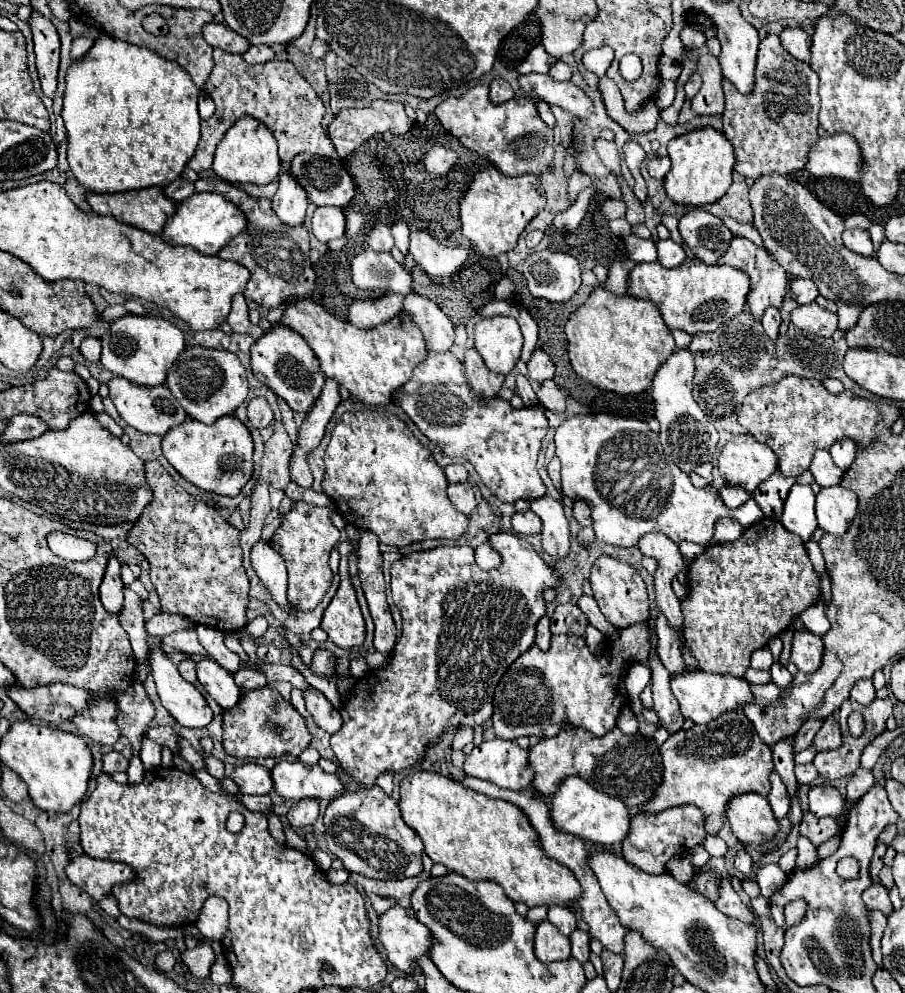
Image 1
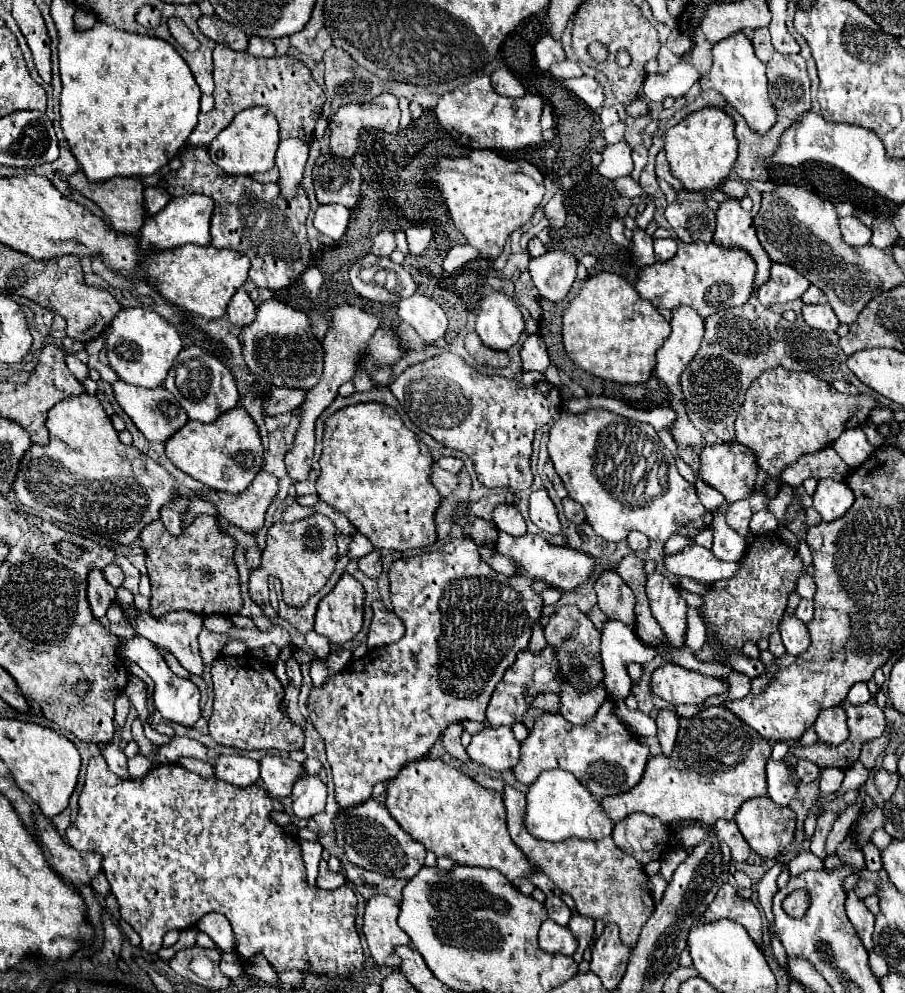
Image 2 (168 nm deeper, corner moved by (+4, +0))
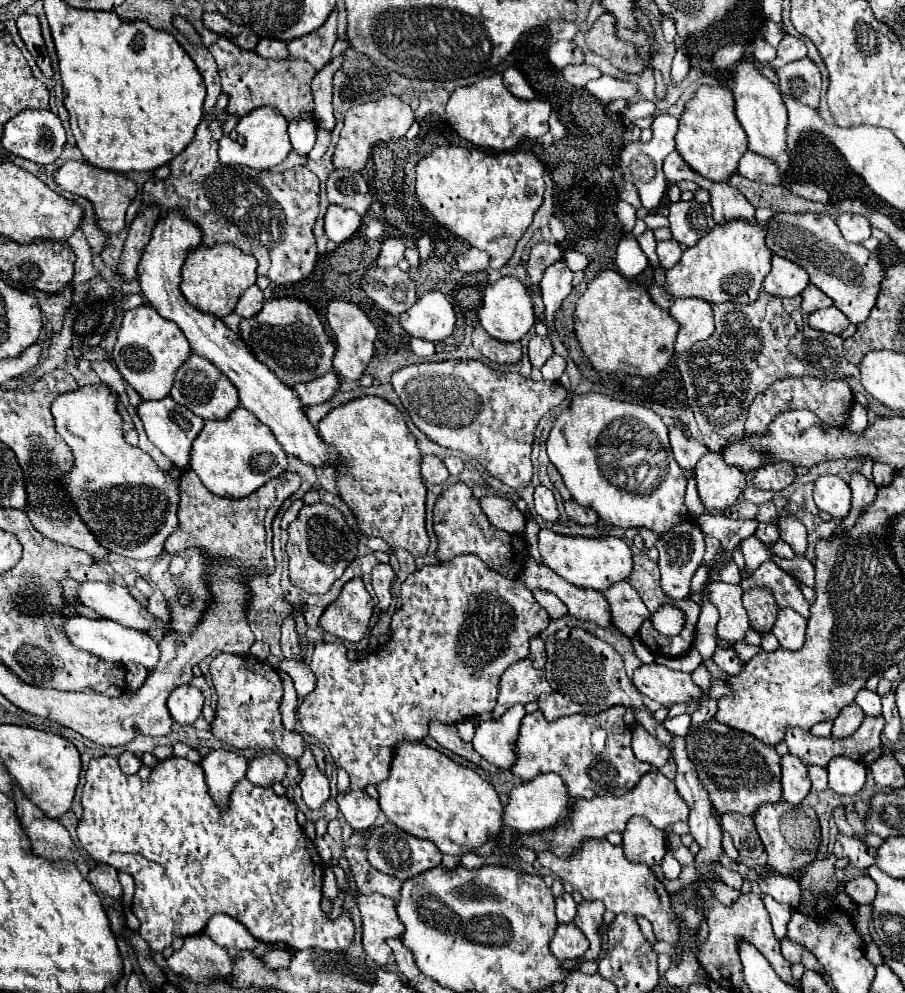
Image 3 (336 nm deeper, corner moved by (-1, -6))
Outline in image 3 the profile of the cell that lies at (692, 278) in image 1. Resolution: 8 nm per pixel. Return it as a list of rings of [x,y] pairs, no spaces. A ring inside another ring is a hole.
[[[729,220],[717,224],[695,246],[687,248],[681,260],[667,270],[665,290],[673,298],[703,298],[709,304],[737,300],[743,304],[753,302],[759,296],[761,282],[771,268],[771,250],[765,244],[765,228],[757,222]]]

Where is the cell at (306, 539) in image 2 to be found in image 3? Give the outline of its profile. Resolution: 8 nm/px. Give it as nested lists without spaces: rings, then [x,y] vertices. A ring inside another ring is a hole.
[[[323,502],[305,504],[299,516],[289,524],[289,542],[285,548],[289,558],[289,578],[297,588],[309,594],[325,594],[353,562],[353,558],[357,556],[357,548],[357,530],[349,526],[345,514],[339,508]]]

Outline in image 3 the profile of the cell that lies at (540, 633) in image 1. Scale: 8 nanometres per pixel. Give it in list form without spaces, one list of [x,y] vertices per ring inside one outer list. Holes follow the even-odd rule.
[[[539,636],[531,638],[531,654],[529,654],[529,658],[531,658],[535,668],[545,666],[545,642]]]

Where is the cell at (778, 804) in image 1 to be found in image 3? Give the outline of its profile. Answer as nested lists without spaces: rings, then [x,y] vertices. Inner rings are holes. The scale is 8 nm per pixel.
[[[785,754],[781,758],[783,768],[783,800],[797,806],[811,790],[811,780],[807,774],[807,766],[795,758],[793,754]]]

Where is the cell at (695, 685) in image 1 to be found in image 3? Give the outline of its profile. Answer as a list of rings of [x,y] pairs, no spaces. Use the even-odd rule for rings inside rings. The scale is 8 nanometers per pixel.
[[[661,664],[639,666],[633,672],[633,686],[647,698],[673,706],[687,702],[691,696],[701,696],[701,688],[691,680],[691,674],[677,672]]]

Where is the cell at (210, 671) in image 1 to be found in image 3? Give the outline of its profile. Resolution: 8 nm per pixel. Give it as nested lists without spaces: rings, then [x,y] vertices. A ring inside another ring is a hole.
[[[81,582],[77,588],[77,598],[83,606],[95,610],[99,616],[119,622],[123,626],[131,626],[133,630],[155,630],[163,628],[165,632],[171,632],[167,624],[159,624],[151,618],[145,606],[141,606],[125,586],[119,586],[117,582],[105,584],[105,582]]]

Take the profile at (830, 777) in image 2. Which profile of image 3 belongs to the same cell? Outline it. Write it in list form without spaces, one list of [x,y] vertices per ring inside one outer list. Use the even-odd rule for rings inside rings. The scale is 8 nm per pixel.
[[[835,756],[829,762],[827,772],[829,772],[829,788],[835,790],[837,794],[847,796],[857,794],[863,788],[867,776],[865,764],[847,756]]]

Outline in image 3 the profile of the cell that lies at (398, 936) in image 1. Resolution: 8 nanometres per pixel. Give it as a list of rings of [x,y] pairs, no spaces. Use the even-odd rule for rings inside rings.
[[[357,894],[357,906],[361,912],[363,950],[379,966],[393,964],[395,960],[385,940],[399,938],[403,934],[403,924],[395,912],[395,902],[383,894]]]

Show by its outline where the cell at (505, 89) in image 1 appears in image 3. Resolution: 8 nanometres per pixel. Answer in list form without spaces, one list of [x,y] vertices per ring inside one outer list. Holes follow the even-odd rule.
[[[507,68],[503,72],[503,82],[507,86],[507,90],[511,94],[515,94],[517,98],[523,98],[523,100],[533,100],[535,98],[535,92],[533,88],[527,84],[527,80],[523,78],[523,74],[517,70],[517,68]]]

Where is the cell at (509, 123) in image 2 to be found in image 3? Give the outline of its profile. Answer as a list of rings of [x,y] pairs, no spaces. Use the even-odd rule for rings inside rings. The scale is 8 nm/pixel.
[[[493,74],[489,78],[477,80],[475,84],[457,88],[447,102],[447,122],[453,130],[467,142],[493,148],[493,150],[511,150],[523,138],[539,138],[549,132],[547,120],[551,114],[551,106],[545,100],[521,100],[515,98],[503,84],[501,74]]]

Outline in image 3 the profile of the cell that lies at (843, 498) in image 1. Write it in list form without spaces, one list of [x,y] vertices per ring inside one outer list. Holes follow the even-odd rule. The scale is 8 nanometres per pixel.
[[[833,474],[819,476],[815,482],[813,498],[819,510],[829,512],[837,520],[845,518],[851,510],[851,488],[843,478]]]

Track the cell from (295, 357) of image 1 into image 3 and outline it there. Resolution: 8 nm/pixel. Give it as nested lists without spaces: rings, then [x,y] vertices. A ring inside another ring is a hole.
[[[275,298],[265,302],[259,314],[241,320],[239,334],[251,354],[271,372],[275,372],[277,378],[287,386],[319,378],[333,364],[335,346],[331,338],[327,336],[315,308],[299,298]]]

